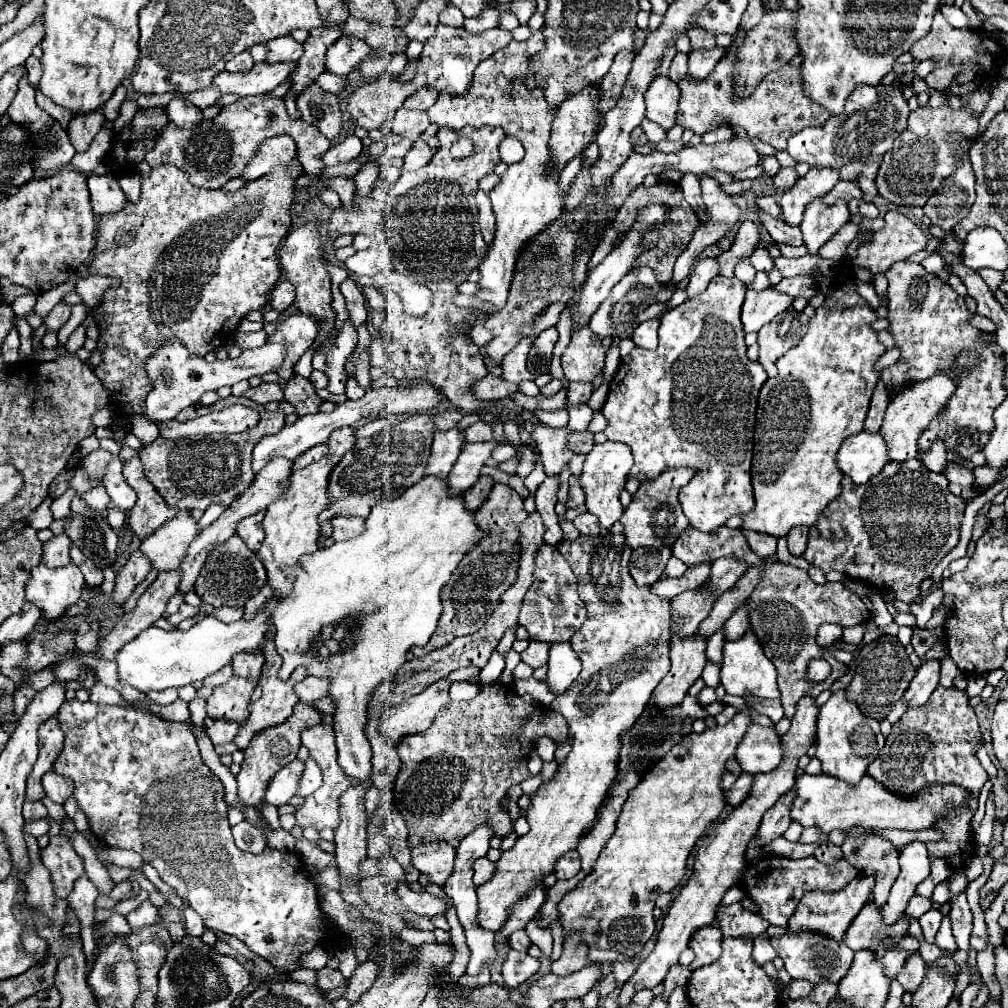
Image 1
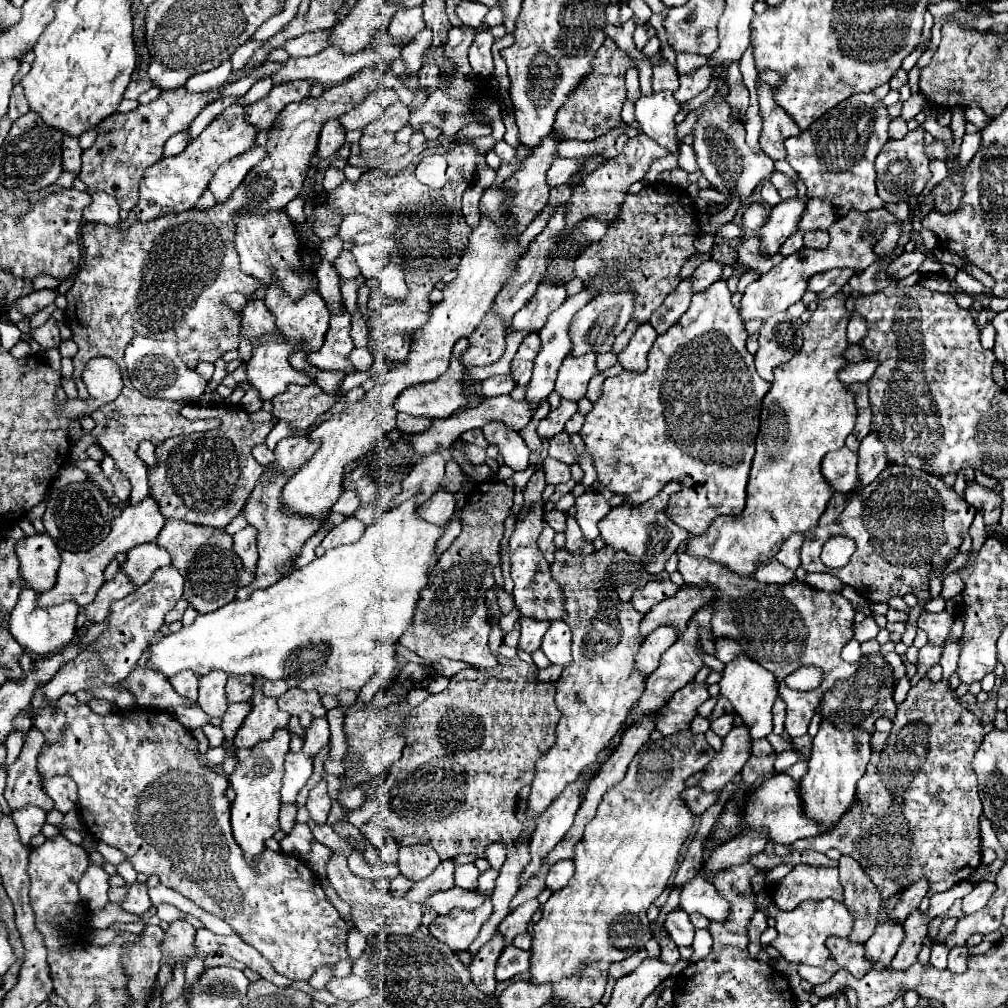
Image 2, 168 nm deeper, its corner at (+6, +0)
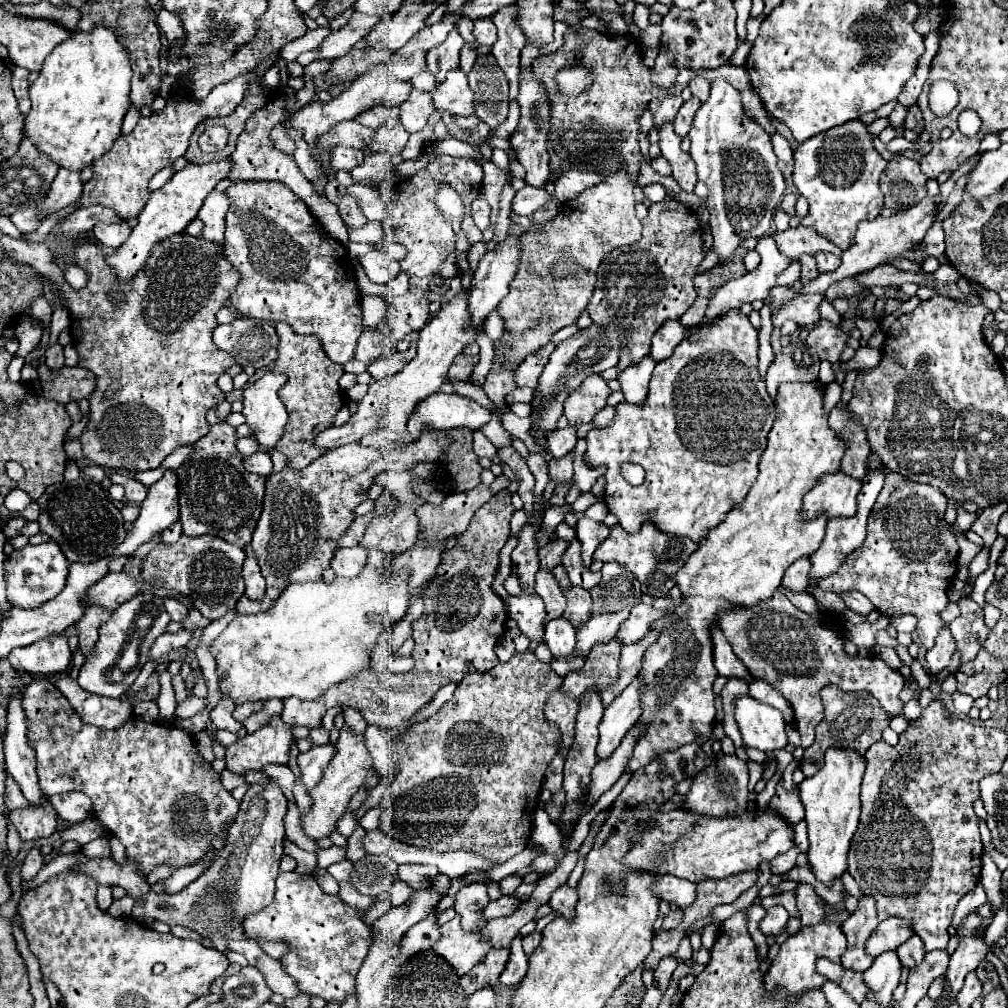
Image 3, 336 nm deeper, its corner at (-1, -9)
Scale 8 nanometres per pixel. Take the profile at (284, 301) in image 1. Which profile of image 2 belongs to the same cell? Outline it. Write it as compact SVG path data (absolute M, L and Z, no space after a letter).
M249 300L245 310L241 312L241 326L255 344L261 334L269 334L275 330L275 316L267 310L263 300Z

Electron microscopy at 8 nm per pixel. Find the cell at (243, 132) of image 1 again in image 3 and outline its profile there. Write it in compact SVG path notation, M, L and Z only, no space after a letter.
M224 159L218 163L204 163L204 165L186 165L182 171L174 173L160 191L154 191L150 195L148 203L144 205L140 213L138 225L132 229L132 235L128 237L128 241L122 247L118 247L114 255L104 257L108 267L114 269L120 283L130 281L130 277L134 277L144 267L146 259L152 255L152 249L158 243L162 243L162 239L182 233L188 227L188 223L196 219L206 195L216 187L218 181L222 181L228 175L228 169L230 169L230 159Z

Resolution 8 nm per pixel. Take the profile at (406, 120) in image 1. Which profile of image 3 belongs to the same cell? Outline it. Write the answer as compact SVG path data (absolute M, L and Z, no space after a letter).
M378 105L362 115L358 115L358 123L362 123L364 127L370 127L370 129L378 129L386 119L390 117L390 109L386 105Z

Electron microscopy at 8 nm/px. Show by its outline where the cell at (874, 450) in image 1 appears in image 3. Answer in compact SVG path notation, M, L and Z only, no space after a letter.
M844 473L826 475L812 491L804 495L804 509L800 519L810 521L818 515L834 517L854 517L856 515L856 495L860 483Z

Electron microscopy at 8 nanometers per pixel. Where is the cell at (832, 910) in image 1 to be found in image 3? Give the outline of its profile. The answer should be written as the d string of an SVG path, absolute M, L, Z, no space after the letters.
M818 923L818 927L802 927L796 935L788 937L788 941L780 945L778 955L772 959L772 965L764 975L766 993L772 999L780 999L778 993L784 991L786 1003L788 1005L796 1003L806 991L820 989L822 983L826 983L826 979L816 973L816 959L826 957L838 963L844 951L846 951L846 935L842 935L840 923Z

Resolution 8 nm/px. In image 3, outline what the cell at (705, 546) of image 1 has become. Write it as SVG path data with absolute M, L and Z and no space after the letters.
M778 593L750 609L724 611L720 617L720 627L732 645L732 651L748 667L750 675L764 679L784 699L788 699L804 749L814 743L814 727L824 717L820 689L826 685L838 685L846 693L872 693L890 715L902 711L904 705L898 699L898 693L904 687L902 673L890 669L877 656L848 655L844 651L844 629L840 627L838 617L832 615L830 623L828 617L814 621L806 613L798 611L784 593Z

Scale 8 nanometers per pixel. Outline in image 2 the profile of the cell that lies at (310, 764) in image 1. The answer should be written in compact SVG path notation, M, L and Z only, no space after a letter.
M326 717L314 718L306 733L301 752L309 754L309 758L315 758L315 754L329 743L330 730Z

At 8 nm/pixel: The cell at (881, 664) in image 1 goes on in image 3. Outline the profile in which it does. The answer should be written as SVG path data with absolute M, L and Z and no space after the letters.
M828 685L822 689L822 701L824 701L824 719L816 727L816 741L808 749L804 749L804 757L802 757L802 765L800 765L804 777L812 777L820 771L820 767L824 763L824 753L830 747L852 749L852 751L858 751L860 755L864 755L870 745L874 745L882 739L882 729L888 727L888 723L890 723L888 713L882 711L880 703L870 695L844 693L836 685Z

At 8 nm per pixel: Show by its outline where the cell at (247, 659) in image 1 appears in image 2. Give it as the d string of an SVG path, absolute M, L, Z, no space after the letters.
M231 674L227 680L227 686L225 686L225 692L227 692L229 702L245 702L251 698L253 688L249 684L245 684L243 680L239 680L235 674Z

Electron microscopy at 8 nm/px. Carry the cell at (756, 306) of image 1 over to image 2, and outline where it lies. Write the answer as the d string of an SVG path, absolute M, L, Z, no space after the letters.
M885 208L867 212L867 214L859 214L855 210L851 210L851 214L845 214L843 218L837 218L831 224L831 242L827 248L823 250L809 250L803 248L791 256L785 256L781 264L773 266L767 274L761 274L759 280L755 280L753 284L747 286L743 298L741 298L741 318L753 320L765 320L777 312L785 312L791 304L799 302L801 296L807 290L807 278L811 278L817 272L827 272L833 268L853 268L853 270L867 270L873 262L877 262L877 256L873 254L873 246L880 240L873 238L872 234L880 227L885 229L889 222L896 222L896 218Z

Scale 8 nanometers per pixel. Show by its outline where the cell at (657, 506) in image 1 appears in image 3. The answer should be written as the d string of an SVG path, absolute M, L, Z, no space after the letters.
M650 523L642 525L638 533L626 533L620 525L614 525L608 539L596 549L594 559L608 563L616 561L620 567L630 571L642 585L642 593L650 597L666 597L668 591L674 587L672 575L686 563L686 559L698 549L698 545L690 539L676 539L668 533L658 531Z

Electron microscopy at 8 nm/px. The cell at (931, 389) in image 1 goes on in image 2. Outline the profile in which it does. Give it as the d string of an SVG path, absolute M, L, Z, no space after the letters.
M869 432L859 446L859 484L855 490L873 482L887 464L889 460L883 452L883 440L877 438L877 434Z

